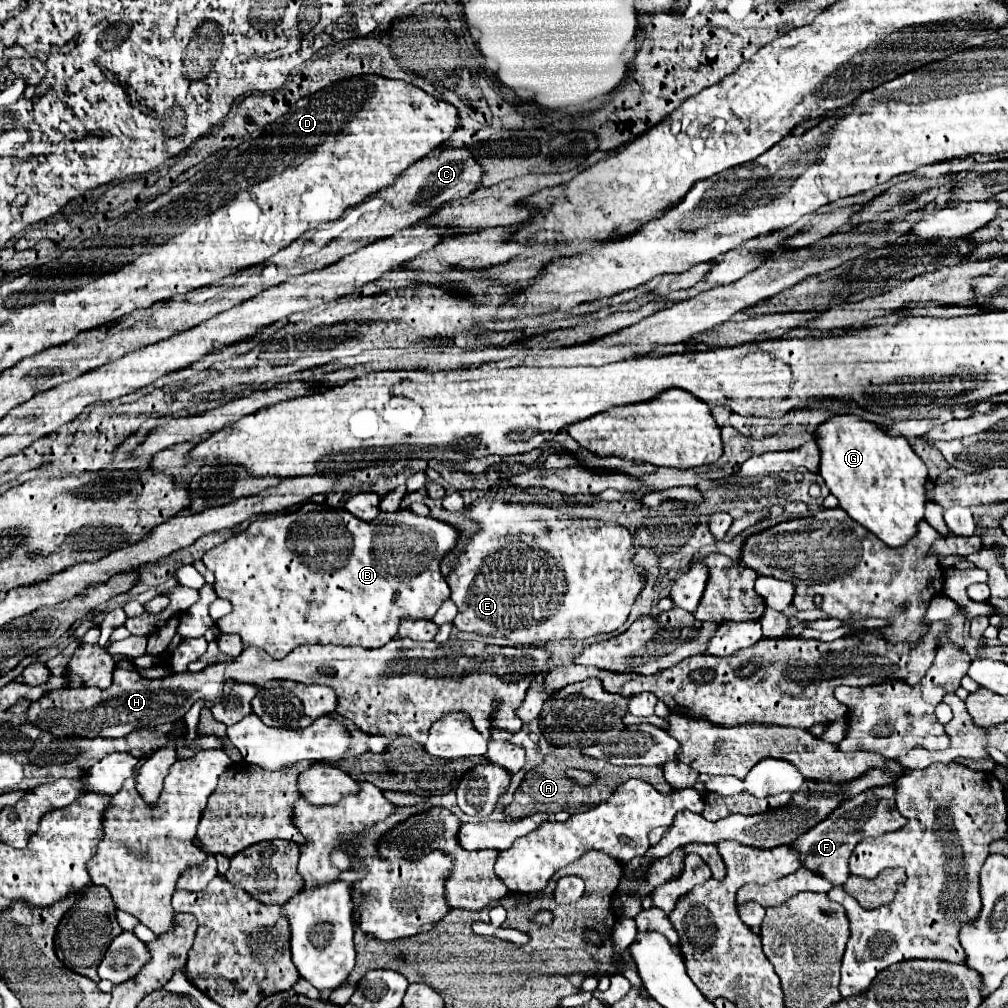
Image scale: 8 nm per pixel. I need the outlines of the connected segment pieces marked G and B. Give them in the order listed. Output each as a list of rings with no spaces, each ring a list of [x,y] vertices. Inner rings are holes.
[[[834,416],[816,430],[816,442],[820,446],[820,476],[828,490],[838,498],[840,508],[866,530],[876,534],[886,546],[900,548],[918,532],[918,522],[924,520],[924,506],[928,504],[926,482],[928,468],[910,448],[906,438],[888,436],[882,426],[864,422],[856,416]]]
[[[304,508],[302,510],[296,510],[296,512],[288,512],[288,514],[278,514],[278,516],[268,516],[268,518],[258,518],[254,520],[244,532],[240,532],[238,536],[214,546],[212,550],[208,550],[202,558],[204,566],[208,570],[214,572],[216,576],[216,582],[214,582],[214,592],[218,594],[218,598],[224,598],[224,600],[230,600],[232,604],[232,612],[222,616],[220,620],[216,620],[216,626],[222,634],[240,634],[242,636],[242,642],[244,646],[260,646],[264,648],[272,658],[276,660],[282,660],[286,658],[296,646],[302,646],[302,644],[340,644],[340,646],[362,646],[362,648],[380,648],[384,644],[388,644],[396,632],[398,632],[398,624],[400,624],[400,618],[406,618],[406,616],[412,616],[412,618],[426,618],[430,620],[438,608],[442,606],[444,600],[450,598],[450,588],[440,572],[440,560],[442,556],[458,542],[458,532],[444,524],[444,522],[438,522],[438,520],[432,520],[432,518],[420,518],[418,516],[418,532],[406,532],[406,534],[400,534],[400,528],[398,528],[398,534],[394,534],[394,526],[390,528],[390,534],[388,534],[388,524],[386,524],[386,540],[382,540],[380,544],[370,544],[370,546],[358,546],[358,544],[344,544],[344,542],[336,542],[338,536],[332,532],[332,528],[328,528],[328,516],[322,518],[322,520],[308,520],[312,516],[308,516],[306,512],[306,524],[304,524]],[[306,544],[310,544],[310,548],[320,548],[318,552],[306,552]]]

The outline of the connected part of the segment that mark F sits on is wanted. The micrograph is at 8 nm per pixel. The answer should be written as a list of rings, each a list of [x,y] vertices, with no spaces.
[[[878,786],[850,798],[846,804],[836,808],[824,822],[802,834],[792,846],[804,868],[810,868],[810,872],[826,878],[832,886],[842,886],[850,876],[848,860],[854,846],[864,838],[878,838],[886,832],[900,830],[904,824],[906,818],[900,816],[898,808],[894,808],[894,788]]]

